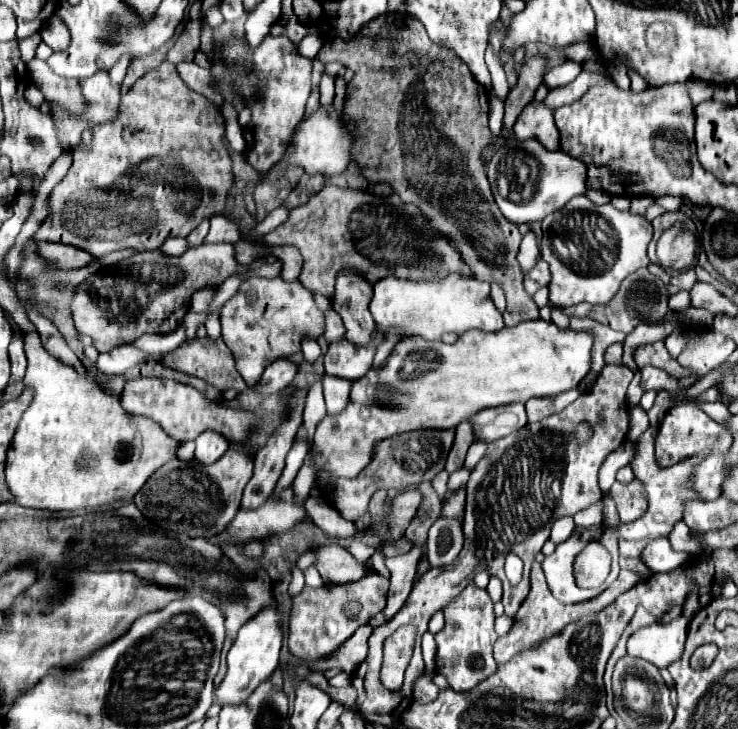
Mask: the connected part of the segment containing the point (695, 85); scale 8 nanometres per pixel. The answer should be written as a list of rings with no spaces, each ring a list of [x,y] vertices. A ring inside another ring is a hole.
[[[687,81],[685,87],[687,87],[687,93],[689,93],[693,105],[699,105],[701,101],[713,97],[713,85],[711,83],[705,83],[705,81]]]

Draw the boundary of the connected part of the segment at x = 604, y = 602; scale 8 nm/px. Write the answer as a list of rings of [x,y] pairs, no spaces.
[[[533,563],[531,567],[531,591],[527,595],[527,599],[523,601],[523,605],[519,607],[517,615],[515,615],[515,623],[513,627],[509,629],[507,635],[499,637],[497,643],[495,643],[495,661],[497,663],[507,663],[509,659],[513,659],[517,653],[523,653],[523,651],[529,651],[531,647],[539,645],[541,641],[561,633],[569,623],[577,621],[583,617],[583,613],[597,613],[599,609],[607,607],[611,601],[615,601],[621,593],[629,591],[633,587],[633,573],[631,571],[621,571],[621,575],[617,577],[617,581],[607,587],[601,595],[589,599],[589,601],[581,601],[581,603],[573,603],[573,605],[561,605],[553,595],[551,591],[547,589],[547,581],[545,581],[545,575],[543,575],[543,569],[541,569],[541,563]]]

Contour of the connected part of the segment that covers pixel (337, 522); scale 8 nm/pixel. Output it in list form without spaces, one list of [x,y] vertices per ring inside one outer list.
[[[309,497],[305,501],[305,511],[309,515],[311,521],[315,521],[315,525],[327,533],[329,539],[341,539],[341,537],[353,537],[357,533],[355,523],[343,519],[333,507],[325,505],[323,501],[319,501],[319,497]]]

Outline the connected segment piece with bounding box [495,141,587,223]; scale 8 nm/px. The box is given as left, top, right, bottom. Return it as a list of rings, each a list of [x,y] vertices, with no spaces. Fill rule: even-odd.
[[[523,141],[523,149],[527,151],[527,155],[531,155],[537,161],[539,177],[537,177],[537,183],[535,183],[535,191],[525,201],[513,203],[509,199],[503,199],[499,193],[495,193],[495,201],[497,201],[499,209],[501,209],[501,213],[509,221],[513,221],[513,223],[543,221],[543,217],[547,217],[549,213],[553,213],[559,207],[563,207],[571,197],[585,193],[587,167],[579,159],[567,157],[567,153],[563,153],[563,151],[547,151],[543,145],[539,145],[539,141]]]

